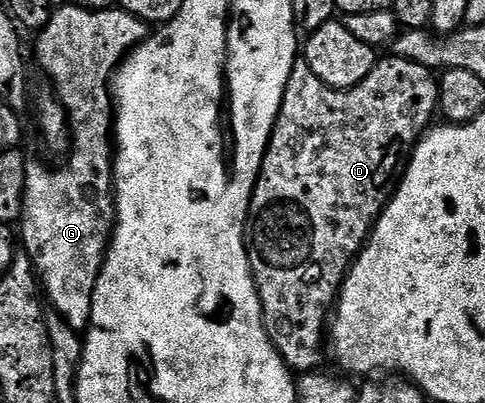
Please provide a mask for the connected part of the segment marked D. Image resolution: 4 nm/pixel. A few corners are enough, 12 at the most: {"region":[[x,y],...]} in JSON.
{"region":[[393,54],[295,60],[246,215],[262,321],[313,373],[439,111]]}

